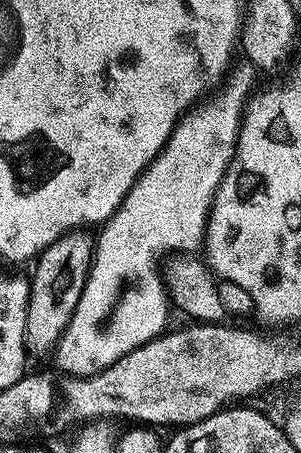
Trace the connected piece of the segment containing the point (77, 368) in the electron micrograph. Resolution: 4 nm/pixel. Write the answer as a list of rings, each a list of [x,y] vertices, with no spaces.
[[[229,88],[206,108],[198,107],[183,116],[165,143],[164,150],[146,166],[145,173],[133,184],[117,213],[100,225],[98,232],[101,233],[95,236],[93,264],[89,267],[83,294],[55,349],[57,364],[65,371],[66,377],[97,375],[125,354],[166,331],[171,301],[163,279],[163,261],[170,254],[196,253],[193,251],[204,245],[206,225],[213,200],[217,197],[217,188],[237,154],[237,139],[241,134],[241,117],[246,103],[247,95],[243,89]]]

